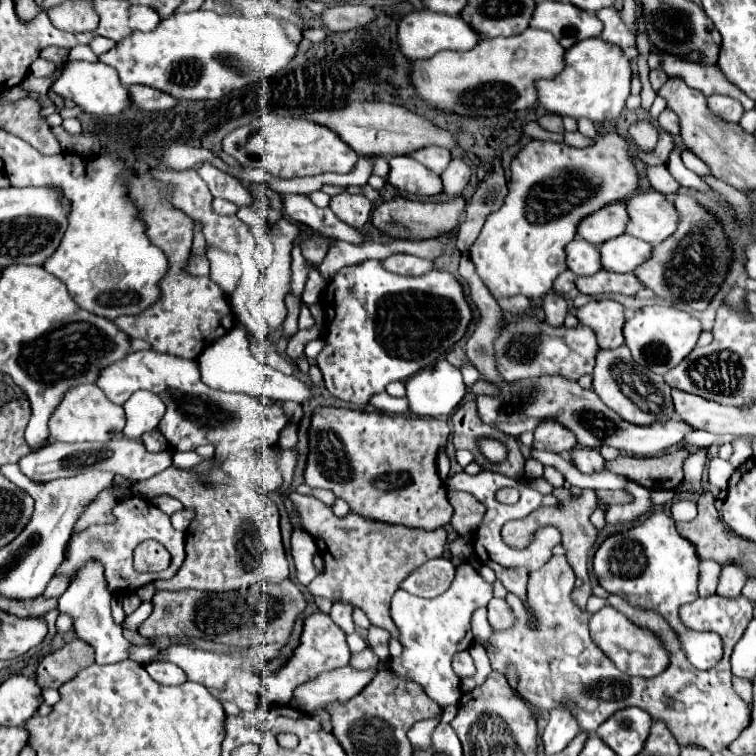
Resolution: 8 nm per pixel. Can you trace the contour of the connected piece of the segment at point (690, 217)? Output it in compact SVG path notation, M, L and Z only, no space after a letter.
M680 195L674 199L674 205L680 215L676 231L654 247L650 259L642 263L634 275L644 287L652 289L658 297L670 301L674 307L686 311L704 311L722 285L726 267L730 263L730 253L718 223L696 203L694 197Z

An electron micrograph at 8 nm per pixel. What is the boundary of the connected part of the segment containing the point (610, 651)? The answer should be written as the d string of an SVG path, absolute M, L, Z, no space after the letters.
M606 605L590 617L590 637L606 653L606 657L626 675L634 677L654 677L662 673L668 665L668 653L662 643L646 629L630 623L620 611Z

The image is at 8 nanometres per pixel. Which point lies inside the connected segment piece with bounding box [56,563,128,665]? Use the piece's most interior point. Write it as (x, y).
(86, 600)

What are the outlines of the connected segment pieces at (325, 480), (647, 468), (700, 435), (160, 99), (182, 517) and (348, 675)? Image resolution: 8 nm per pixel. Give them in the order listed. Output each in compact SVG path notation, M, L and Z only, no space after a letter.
M316 407L308 429L304 483L330 489L366 519L406 527L436 529L450 523L452 505L436 473L436 451L446 443L450 427L442 419L388 415L362 409Z
M684 447L660 457L620 455L618 459L608 461L606 469L648 489L676 489L682 483L682 461L686 455L688 451Z
M693 430L692 432L688 433L684 441L688 444L694 445L698 448L700 447L719 447L724 444L731 444L732 441L735 439L733 435L726 435L726 436L716 436L711 433L708 433L704 430Z
M132 85L128 87L128 93L130 93L130 101L142 111L162 111L178 103L170 95L156 91L152 87L146 87L146 85Z
M182 509L182 511L178 511L178 513L174 513L174 515L170 517L176 531L186 531L186 529L188 529L190 521L194 519L194 513L192 513L192 511L194 511L194 509Z
M352 667L334 669L298 685L294 689L294 701L308 713L314 715L318 709L324 709L328 703L346 703L350 701L372 677L376 671L356 671Z

